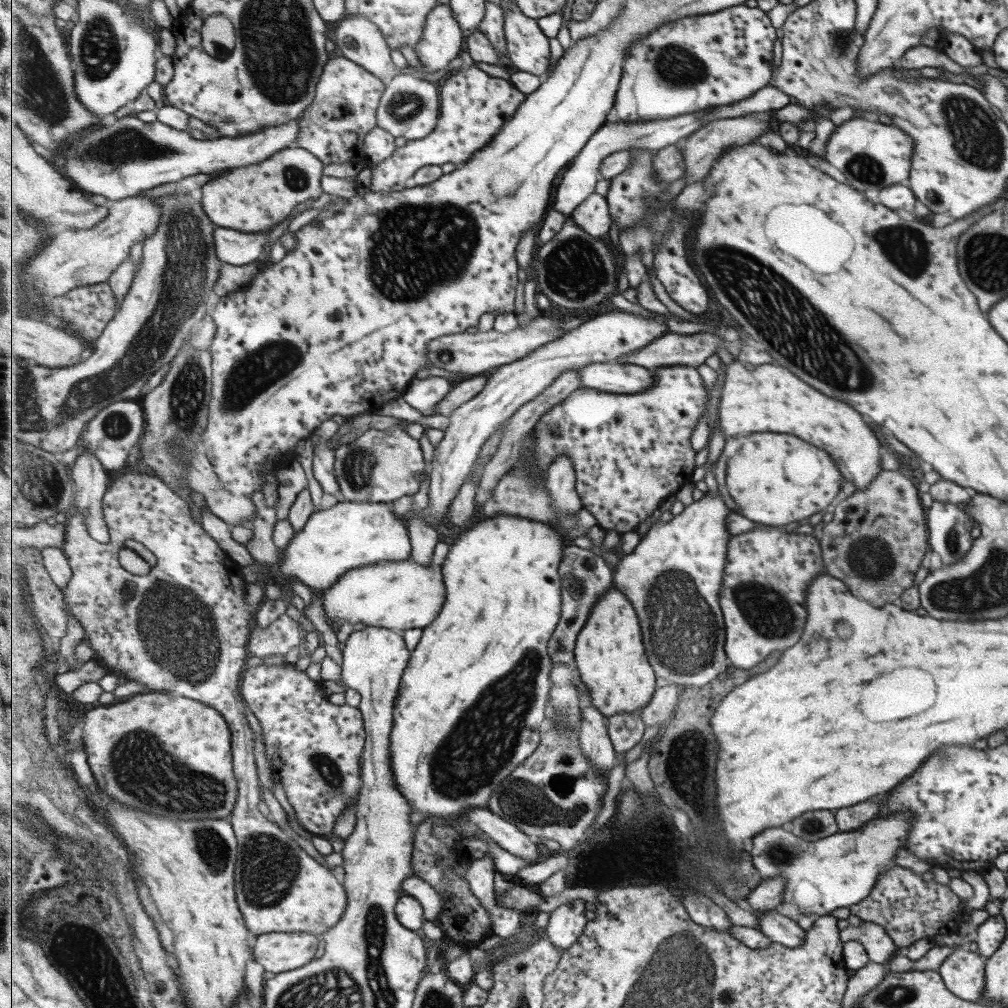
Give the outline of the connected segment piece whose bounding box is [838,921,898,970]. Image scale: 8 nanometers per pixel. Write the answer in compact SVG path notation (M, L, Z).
M864 921L862 923L859 927L847 926L838 930L839 941L843 943L856 940L862 944L869 961L881 964L885 970L889 970L888 963L898 947L893 944L882 926Z

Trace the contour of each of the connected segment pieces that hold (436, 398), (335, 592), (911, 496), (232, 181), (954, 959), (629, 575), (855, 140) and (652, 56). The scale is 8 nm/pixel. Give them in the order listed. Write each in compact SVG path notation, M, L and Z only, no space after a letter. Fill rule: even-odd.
M415 378L403 397L413 408L420 410L425 416L431 416L436 413L436 404L446 397L454 385L455 382L447 378Z
M443 540L437 544L433 562L425 566L413 559L399 562L378 562L360 566L345 573L335 586L323 592L323 608L331 627L337 628L343 622L352 625L384 626L398 632L409 628L421 628L432 624L439 616L447 596L447 580L444 576L444 562L451 554L451 546Z
M879 471L866 489L854 491L832 509L831 521L820 531L818 539L826 572L843 583L853 596L877 608L898 603L900 594L912 585L914 573L927 548L926 516L917 494L911 481L901 473Z
M294 145L265 162L230 169L211 179L202 187L201 201L209 218L219 227L244 233L269 231L283 222L297 204L308 200L317 205L326 198L321 188L324 165L312 151Z
M957 946L936 970L945 988L961 1000L981 1002L984 990L984 959L977 952Z
M719 492L718 495L705 494L698 501L686 506L670 521L654 519L643 529L642 541L635 552L625 555L614 571L614 585L636 606L644 633L645 648L661 687L669 686L670 683L677 683L681 688L709 686L721 676L721 672L731 667L731 660L725 648L725 611L720 605L729 543L733 537L728 529L728 516L731 513L732 510Z
M855 117L842 122L827 138L823 158L835 166L855 190L881 190L908 178L912 140L895 125L879 123L874 117Z
M741 5L711 14L698 14L669 21L650 35L636 40L625 57L624 77L616 94L619 121L633 124L660 121L732 105L769 85L773 66L773 40L769 14L761 8Z

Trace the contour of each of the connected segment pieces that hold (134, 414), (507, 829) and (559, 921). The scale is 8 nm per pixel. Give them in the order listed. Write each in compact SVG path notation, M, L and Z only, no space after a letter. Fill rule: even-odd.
M132 401L114 402L100 410L100 413L90 421L82 436L84 439L78 441L75 449L68 451L65 456L65 463L70 467L73 466L80 454L83 452L93 452L98 459L101 459L103 466L110 471L123 470L125 466L131 465L127 462L129 454L137 449L139 440L142 440L143 432L146 429L146 418L143 414L143 408Z
M484 807L467 810L467 817L468 821L477 825L488 838L497 842L504 850L519 858L525 858L531 864L539 860L538 840L517 828L517 824L504 820Z
M583 900L571 901L550 912L546 934L563 952L582 939L583 931L590 922L584 912L587 912L587 904Z

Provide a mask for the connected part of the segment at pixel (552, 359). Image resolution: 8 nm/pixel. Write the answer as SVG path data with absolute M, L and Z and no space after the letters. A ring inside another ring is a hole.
M613 311L608 314L596 316L585 322L585 324L570 330L559 338L557 342L549 342L547 346L540 348L528 354L527 357L521 358L520 361L513 362L509 365L504 365L492 372L487 386L475 397L454 410L451 414L451 426L445 430L445 439L439 447L433 450L433 459L431 462L430 477L430 505L422 512L422 516L428 525L437 526L441 528L443 521L437 521L435 516L443 518L445 512L449 510L451 501L459 494L459 489L463 484L469 480L472 470L475 468L476 460L479 458L480 453L485 448L489 438L499 430L507 420L509 420L523 405L535 400L544 390L547 390L559 379L559 376L571 369L581 369L591 364L607 363L610 361L617 361L618 358L631 354L641 348L649 346L655 340L663 337L665 334L670 333L669 326L665 320L661 318L649 319L649 316L639 316L631 314L631 312Z

